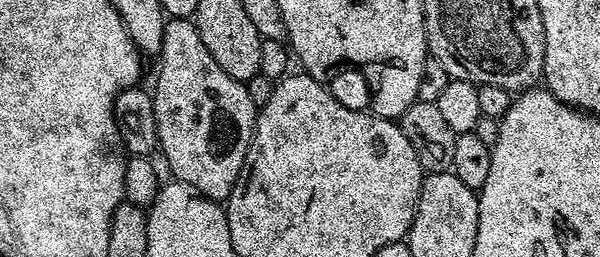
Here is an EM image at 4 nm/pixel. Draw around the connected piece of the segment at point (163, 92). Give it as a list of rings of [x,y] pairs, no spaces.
[[[187,17],[165,20],[158,60],[160,70],[156,73],[156,89],[151,90],[151,95],[158,123],[159,152],[164,152],[164,161],[175,180],[184,181],[191,189],[212,201],[227,202],[230,191],[242,171],[242,163],[246,159],[246,151],[256,129],[258,107],[254,99],[250,99],[247,84],[226,75],[226,71],[218,67],[214,55],[206,51],[202,35],[198,35],[195,20]]]

